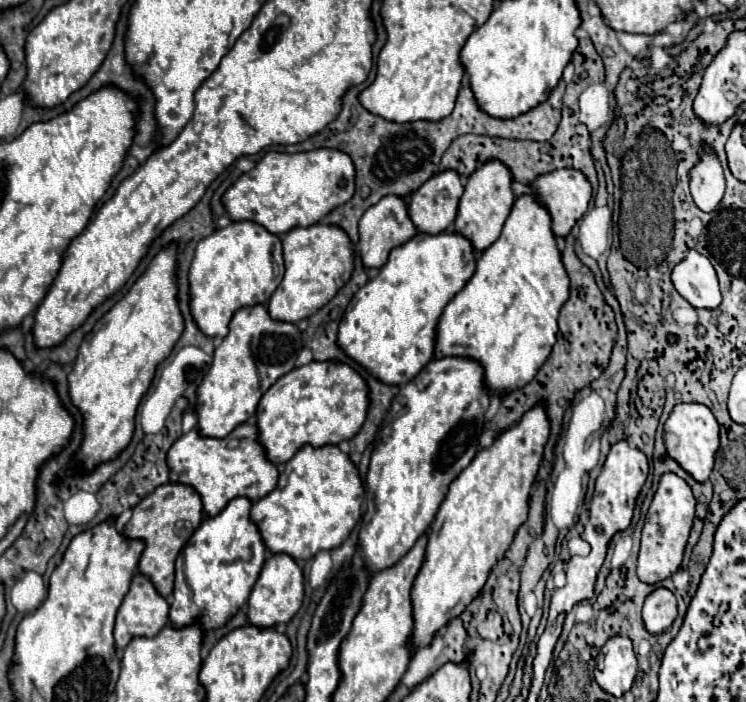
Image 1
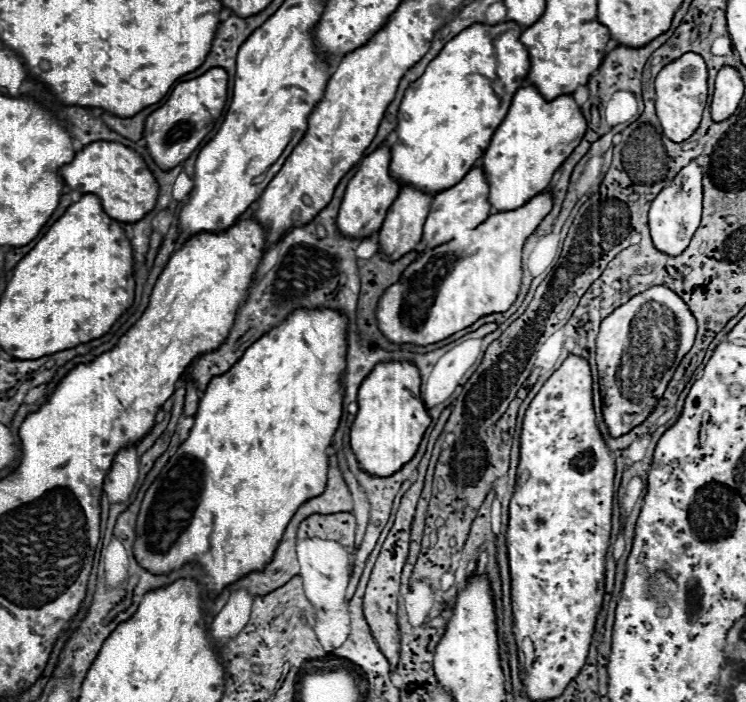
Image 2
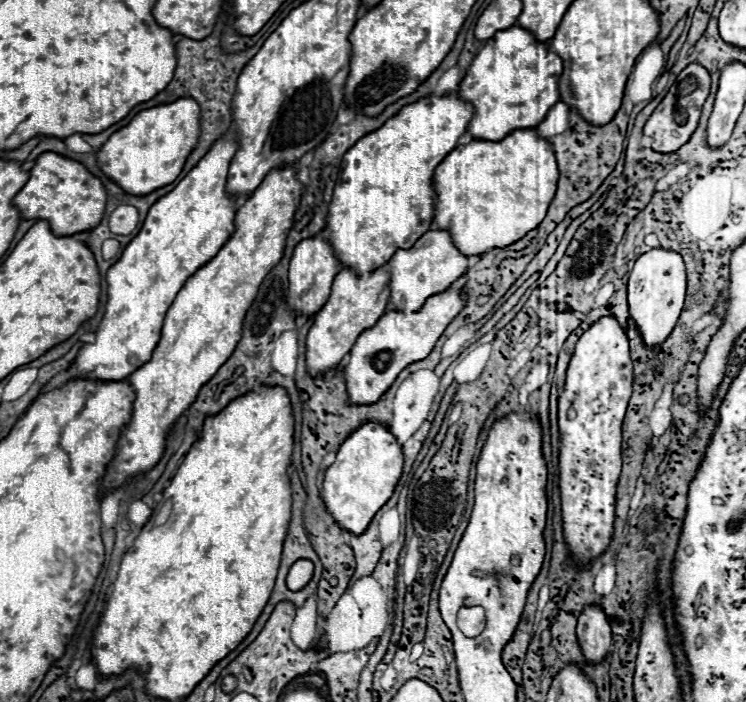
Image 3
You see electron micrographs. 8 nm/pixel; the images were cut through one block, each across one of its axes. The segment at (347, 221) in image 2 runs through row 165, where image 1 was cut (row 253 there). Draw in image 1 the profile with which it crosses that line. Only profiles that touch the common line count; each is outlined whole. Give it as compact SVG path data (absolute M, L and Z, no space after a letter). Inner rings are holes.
M384 196L378 204L370 206L364 212L364 216L360 218L358 252L360 252L364 266L366 268L380 268L382 264L386 264L386 256L390 254L390 250L396 248L398 244L404 244L406 240L410 240L410 236L414 236L414 232L416 232L416 226L410 220L408 206L404 204L404 200L400 196Z

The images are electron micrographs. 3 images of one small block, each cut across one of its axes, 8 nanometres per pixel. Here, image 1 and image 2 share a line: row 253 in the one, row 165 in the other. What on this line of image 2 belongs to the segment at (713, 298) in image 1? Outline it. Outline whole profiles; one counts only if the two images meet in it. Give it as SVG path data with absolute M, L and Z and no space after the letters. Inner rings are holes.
M690 162L676 174L672 184L664 188L650 206L648 222L654 248L658 252L664 252L666 256L680 256L688 248L692 234L700 224L700 214L702 214L702 170L696 162Z

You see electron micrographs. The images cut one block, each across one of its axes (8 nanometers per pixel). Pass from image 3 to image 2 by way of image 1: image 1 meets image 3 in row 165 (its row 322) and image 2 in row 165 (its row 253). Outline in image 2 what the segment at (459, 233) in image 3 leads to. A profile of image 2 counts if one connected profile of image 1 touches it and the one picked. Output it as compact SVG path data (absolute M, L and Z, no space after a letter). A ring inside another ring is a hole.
M536 86L520 88L514 94L512 106L504 122L496 128L490 146L484 152L482 168L490 182L490 204L496 212L516 210L532 196L542 192L556 168L572 154L586 134L586 118L572 94L562 94L554 100L542 98Z

